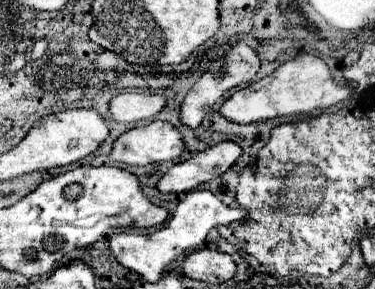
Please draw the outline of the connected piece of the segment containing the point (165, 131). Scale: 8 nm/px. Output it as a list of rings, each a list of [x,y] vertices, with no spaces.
[[[151,121],[147,125],[123,133],[111,151],[111,157],[125,165],[163,163],[179,157],[185,149],[183,135],[167,121]]]

